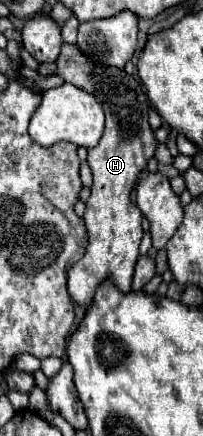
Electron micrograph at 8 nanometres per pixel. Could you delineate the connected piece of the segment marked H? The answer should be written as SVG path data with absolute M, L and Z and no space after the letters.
M64 42L62 52L56 60L56 76L100 98L106 114L106 130L100 142L94 148L88 148L88 166L92 170L94 184L92 194L86 202L84 222L90 242L84 258L68 270L68 294L76 306L86 308L92 302L96 286L104 280L112 280L112 284L120 292L130 292L132 274L140 254L142 240L142 212L132 202L130 194L138 172L146 168L148 158L152 158L154 154L156 138L148 124L148 98L144 94L144 88L132 74L126 74L124 70L114 66L96 64L76 44Z

